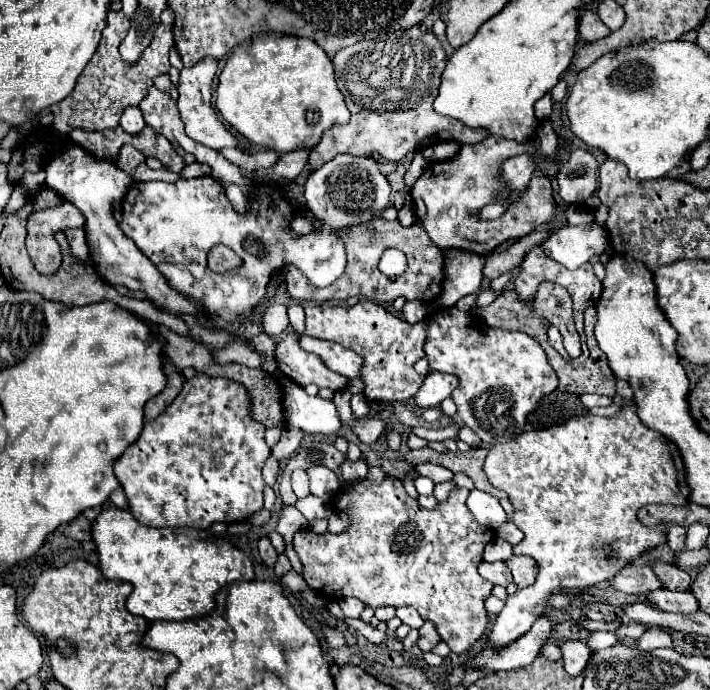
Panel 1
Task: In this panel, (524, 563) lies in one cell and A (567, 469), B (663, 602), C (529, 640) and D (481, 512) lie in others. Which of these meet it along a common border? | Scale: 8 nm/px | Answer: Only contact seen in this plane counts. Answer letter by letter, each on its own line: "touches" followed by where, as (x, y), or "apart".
A: touches (537, 569)
B: apart
C: apart
D: apart

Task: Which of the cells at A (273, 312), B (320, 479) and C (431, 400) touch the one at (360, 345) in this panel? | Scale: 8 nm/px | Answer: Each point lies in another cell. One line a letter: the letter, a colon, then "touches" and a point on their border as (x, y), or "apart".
A: apart
B: apart
C: touches (418, 387)

